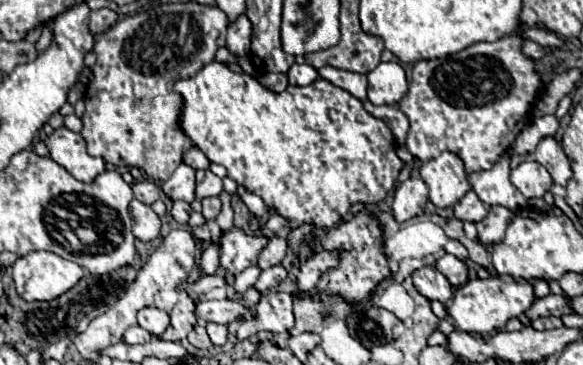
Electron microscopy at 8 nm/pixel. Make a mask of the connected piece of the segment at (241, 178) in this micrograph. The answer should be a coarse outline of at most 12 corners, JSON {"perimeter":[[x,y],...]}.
{"perimeter":[[210,61],[178,125],[290,227],[338,225],[404,167],[324,79]]}

